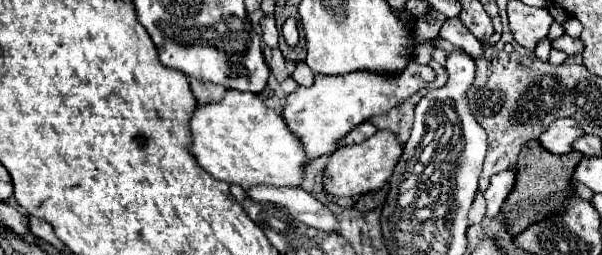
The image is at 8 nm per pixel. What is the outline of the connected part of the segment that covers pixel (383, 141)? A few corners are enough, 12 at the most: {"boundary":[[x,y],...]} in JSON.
{"boundary":[[391,130],[341,146],[325,168],[333,196],[379,190],[403,144]]}

